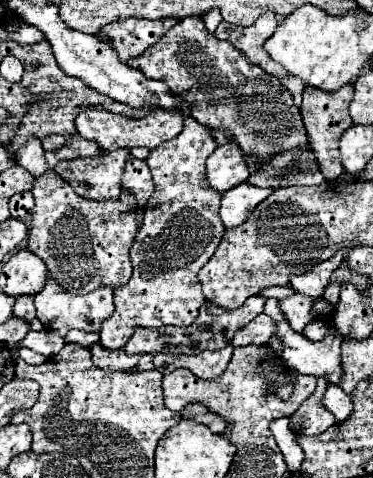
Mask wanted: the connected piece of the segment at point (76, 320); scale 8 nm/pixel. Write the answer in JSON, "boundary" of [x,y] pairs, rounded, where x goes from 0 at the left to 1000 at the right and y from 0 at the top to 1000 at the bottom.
{"boundary":[[[129,582],[118,607],[91,619],[91,640],[97,640],[97,665],[118,678],[118,686],[145,690],[161,703],[177,703],[177,695],[193,686],[225,695],[268,695],[273,669],[295,665],[295,657],[306,653],[306,623],[300,623],[300,607],[284,598],[231,619],[193,619],[166,598],[155,598],[139,582]]]}

